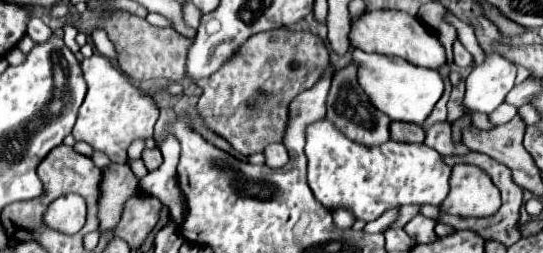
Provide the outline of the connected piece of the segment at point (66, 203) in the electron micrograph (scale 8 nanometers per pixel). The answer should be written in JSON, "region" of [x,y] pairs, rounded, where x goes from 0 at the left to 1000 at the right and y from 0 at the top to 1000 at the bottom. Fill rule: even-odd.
{"region":[[[122,767],[99,791],[81,854],[81,877],[118,925],[140,925],[158,877],[158,798],[144,767]]]}

